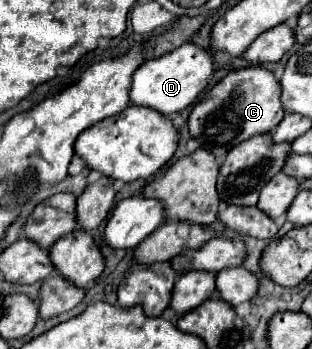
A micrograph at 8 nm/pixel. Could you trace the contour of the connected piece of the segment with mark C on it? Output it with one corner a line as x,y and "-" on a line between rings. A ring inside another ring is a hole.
250,66
238,72
230,72
210,92
206,92
206,96
190,112
188,132
202,144
202,148
212,150
218,162
222,162
234,144
240,144
258,134
272,132
282,118
284,110
280,104
278,80
262,66

